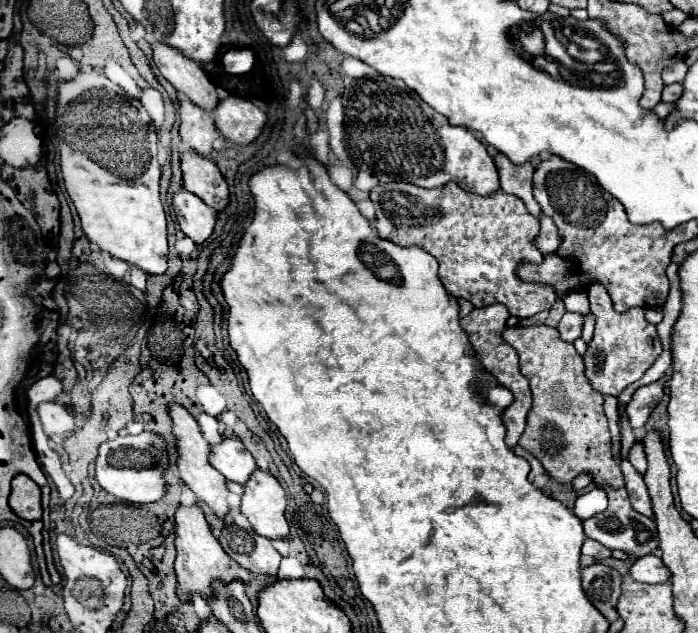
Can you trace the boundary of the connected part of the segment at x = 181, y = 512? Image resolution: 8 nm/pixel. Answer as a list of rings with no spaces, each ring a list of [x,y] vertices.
[[[179,506],[177,514],[175,514],[175,524],[177,524],[175,576],[177,576],[177,596],[181,602],[191,604],[195,596],[209,602],[215,582],[221,582],[223,586],[229,586],[229,582],[233,582],[233,580],[239,580],[243,586],[249,584],[247,580],[249,580],[251,572],[237,566],[235,562],[231,562],[231,558],[227,556],[227,552],[223,550],[219,540],[213,536],[211,526],[207,524],[201,508]]]

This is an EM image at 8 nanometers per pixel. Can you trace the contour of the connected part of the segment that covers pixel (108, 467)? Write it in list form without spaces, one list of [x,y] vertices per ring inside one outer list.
[[[141,432],[125,434],[115,440],[103,442],[95,462],[97,482],[115,498],[131,504],[151,504],[161,500],[167,494],[165,470],[169,466],[167,458],[169,442],[159,432]]]

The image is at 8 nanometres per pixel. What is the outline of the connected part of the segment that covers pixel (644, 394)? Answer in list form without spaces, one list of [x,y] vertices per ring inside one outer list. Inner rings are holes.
[[[667,372],[661,380],[651,382],[647,386],[641,386],[635,390],[633,398],[627,404],[627,414],[629,414],[633,428],[641,428],[647,422],[649,414],[653,412],[653,408],[659,404],[661,396],[665,394],[665,382],[669,378],[671,378],[671,372]]]

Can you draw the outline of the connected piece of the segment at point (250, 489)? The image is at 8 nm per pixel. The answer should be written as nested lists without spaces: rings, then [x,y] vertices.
[[[257,470],[245,484],[241,512],[259,536],[269,540],[287,540],[289,524],[285,520],[287,494],[271,472]]]

